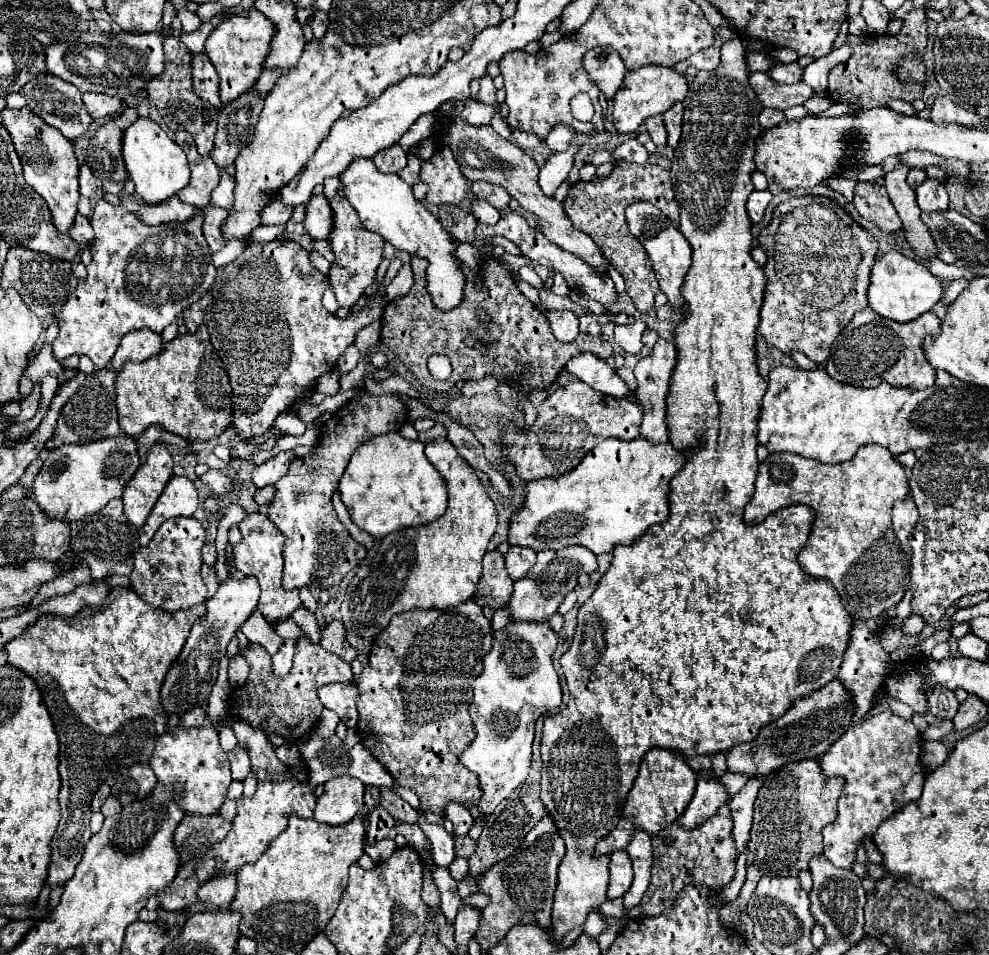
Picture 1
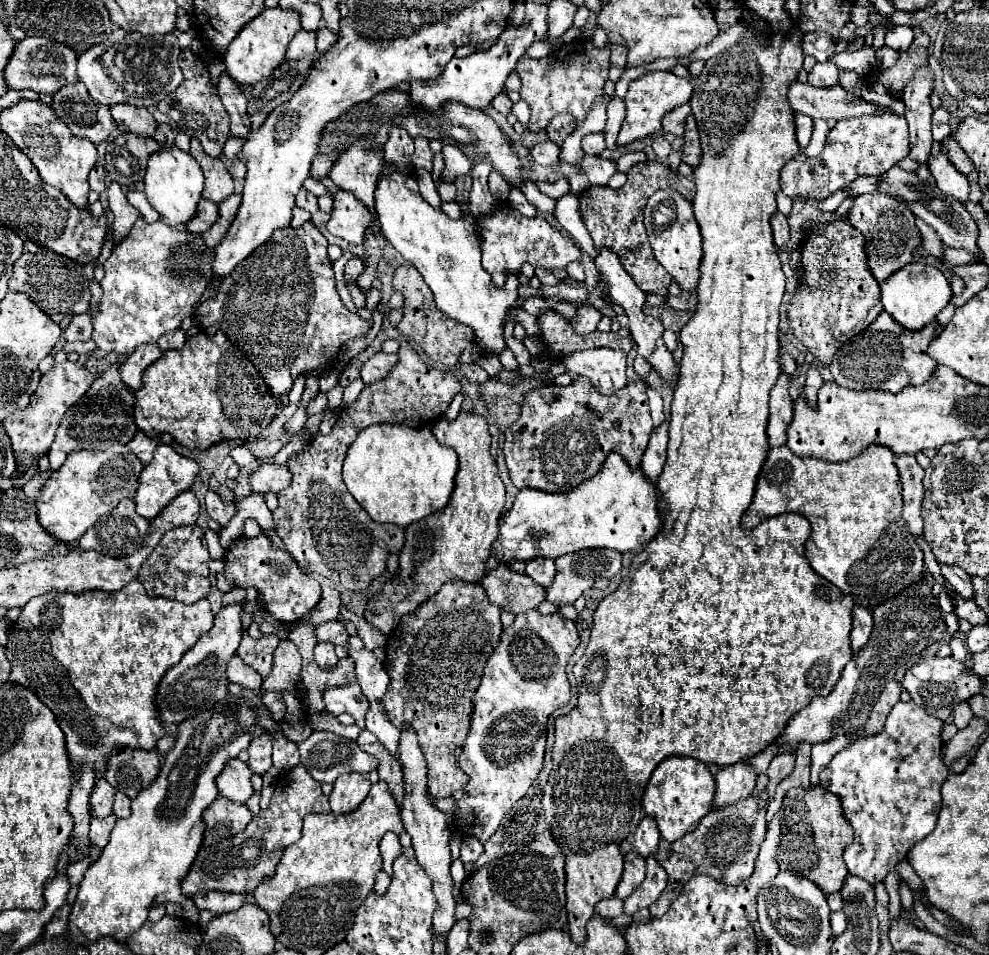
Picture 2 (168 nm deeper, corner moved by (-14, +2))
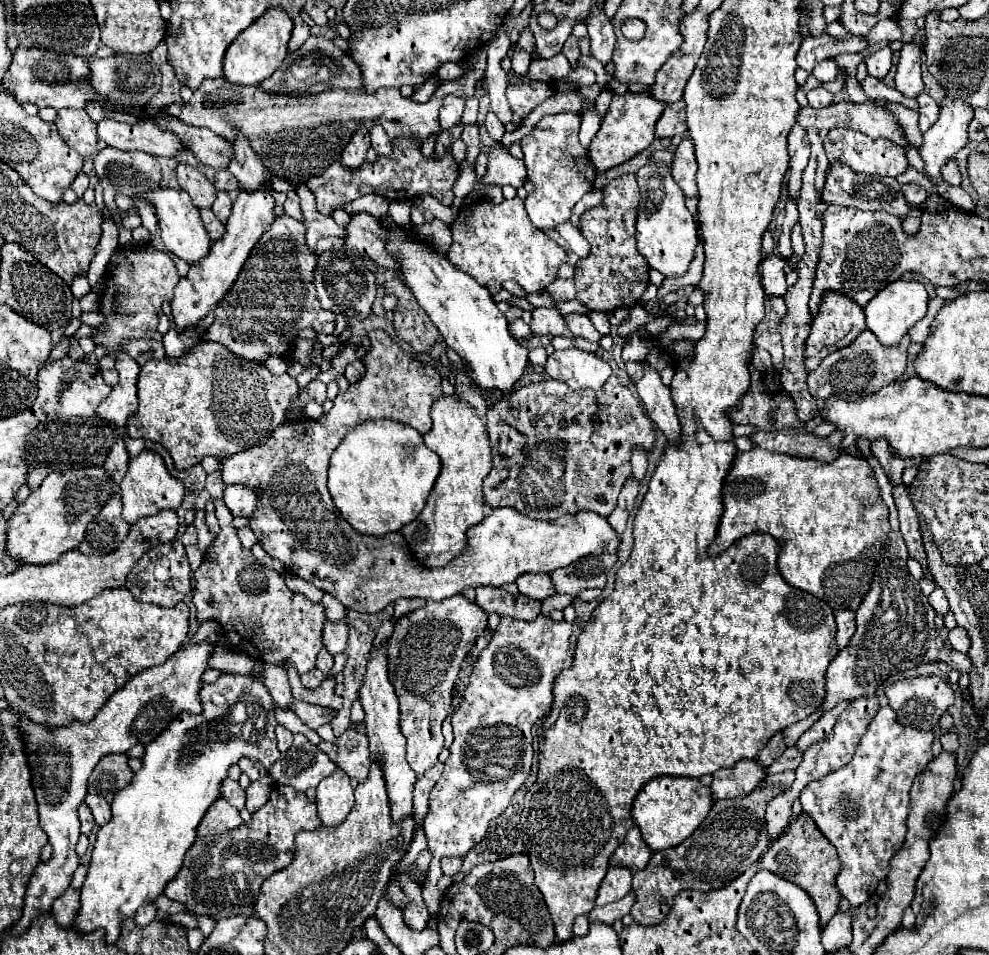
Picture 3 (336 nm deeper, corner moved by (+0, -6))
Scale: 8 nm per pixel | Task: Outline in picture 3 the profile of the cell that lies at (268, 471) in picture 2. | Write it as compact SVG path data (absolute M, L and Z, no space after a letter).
M229 485L223 491L223 503L229 507L233 517L251 517L257 505L257 497L253 489L245 485Z

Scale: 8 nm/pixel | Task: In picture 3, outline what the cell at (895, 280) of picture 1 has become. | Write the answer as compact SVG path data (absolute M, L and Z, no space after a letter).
M897 279L891 285L887 285L883 291L879 291L873 297L873 301L867 303L865 307L867 329L873 331L883 345L897 345L901 337L905 337L907 331L927 315L927 301L929 297L921 283L911 279Z

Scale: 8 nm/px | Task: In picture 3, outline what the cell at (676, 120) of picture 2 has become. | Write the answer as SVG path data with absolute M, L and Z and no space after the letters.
M685 101L677 103L667 103L661 119L657 121L655 127L655 137L673 137L673 135L683 135L687 133L687 123L685 123Z

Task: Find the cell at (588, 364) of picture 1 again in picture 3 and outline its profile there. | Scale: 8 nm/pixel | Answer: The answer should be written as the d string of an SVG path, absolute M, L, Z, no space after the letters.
M563 349L549 355L545 363L545 373L551 379L567 383L571 389L601 389L611 367L595 353L585 353L581 349Z

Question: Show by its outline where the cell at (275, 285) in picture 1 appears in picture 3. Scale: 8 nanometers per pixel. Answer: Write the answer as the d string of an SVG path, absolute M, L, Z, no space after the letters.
M287 215L275 217L271 229L265 231L253 247L239 279L217 307L215 321L205 333L205 339L229 347L229 351L239 357L265 363L267 355L289 359L297 331L305 325L317 325L319 333L333 333L335 315L321 309L313 285L313 271L315 255L305 243L305 225Z

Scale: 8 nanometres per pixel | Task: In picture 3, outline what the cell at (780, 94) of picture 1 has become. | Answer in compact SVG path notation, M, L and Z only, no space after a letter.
M867 101L867 103L839 103L839 105L829 105L825 109L813 109L813 107L803 107L799 109L797 115L797 123L801 127L815 127L815 129L859 129L861 133L865 133L867 137L875 137L875 139L891 139L897 145L903 147L911 147L911 143L907 141L907 137L901 131L899 119L885 107L885 101Z

